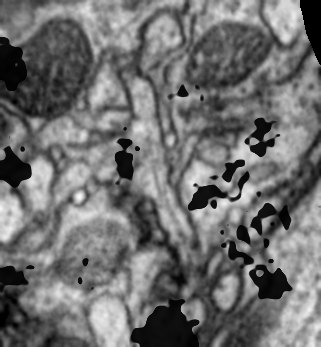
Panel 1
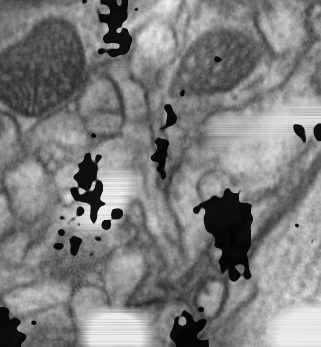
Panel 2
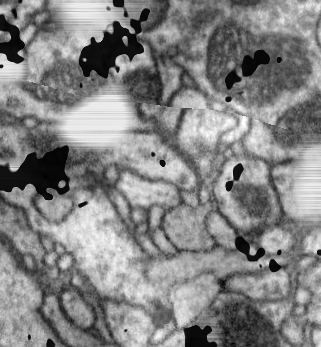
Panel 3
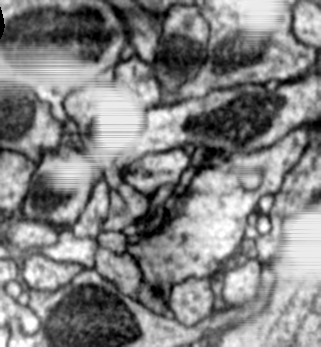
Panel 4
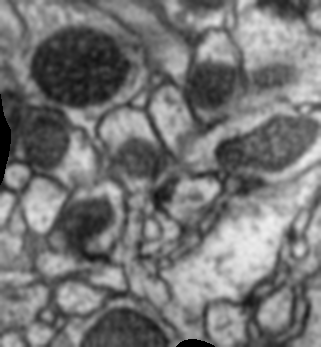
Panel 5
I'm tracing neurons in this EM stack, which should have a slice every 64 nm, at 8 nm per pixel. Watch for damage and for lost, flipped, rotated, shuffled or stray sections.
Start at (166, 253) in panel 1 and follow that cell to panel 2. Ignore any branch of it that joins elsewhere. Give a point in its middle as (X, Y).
(129, 266)

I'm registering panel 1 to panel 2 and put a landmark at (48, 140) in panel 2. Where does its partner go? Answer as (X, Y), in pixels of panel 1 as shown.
(58, 139)

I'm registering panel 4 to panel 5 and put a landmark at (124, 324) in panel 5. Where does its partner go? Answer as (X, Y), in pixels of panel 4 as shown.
(90, 299)

